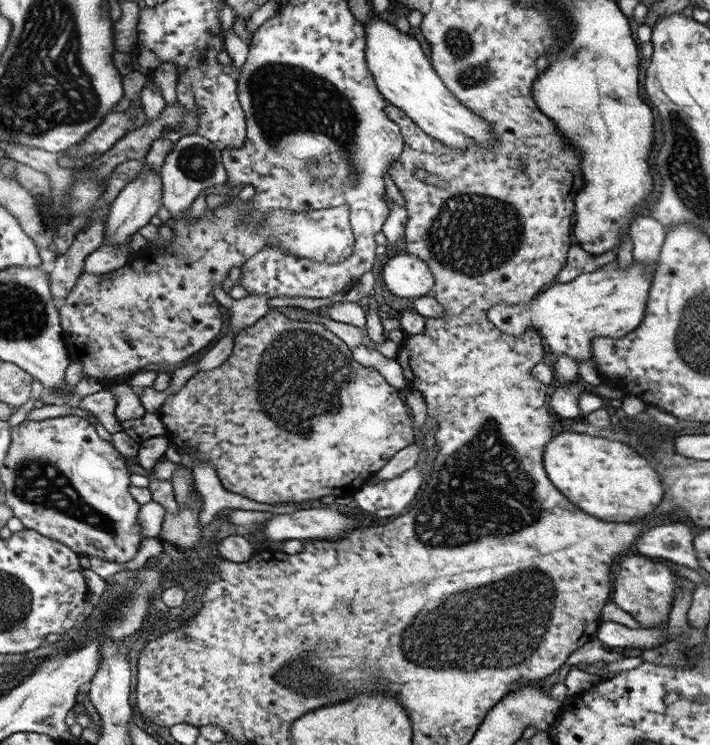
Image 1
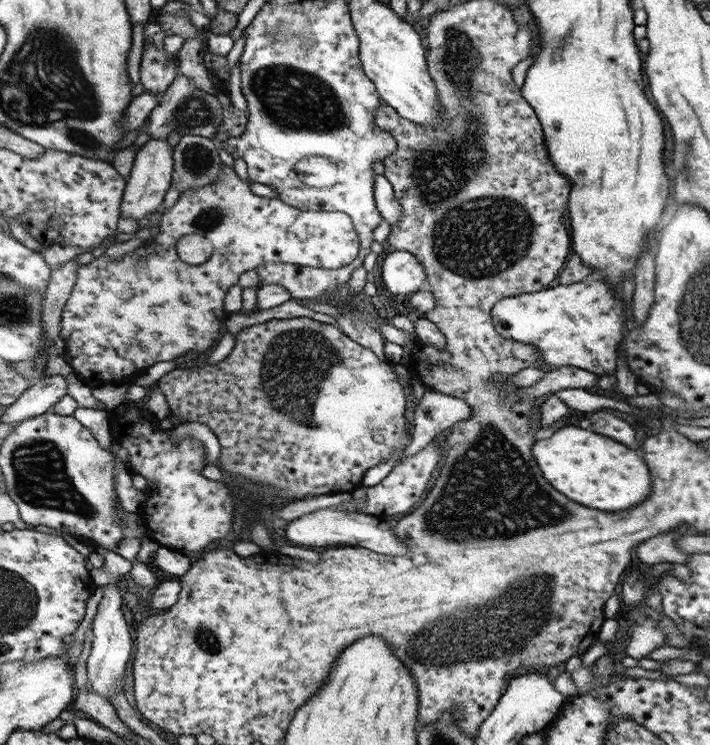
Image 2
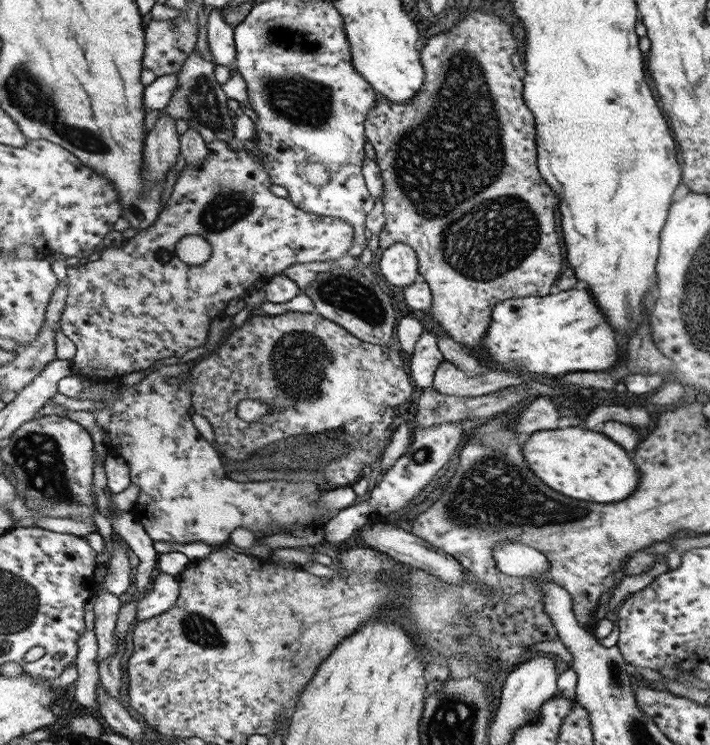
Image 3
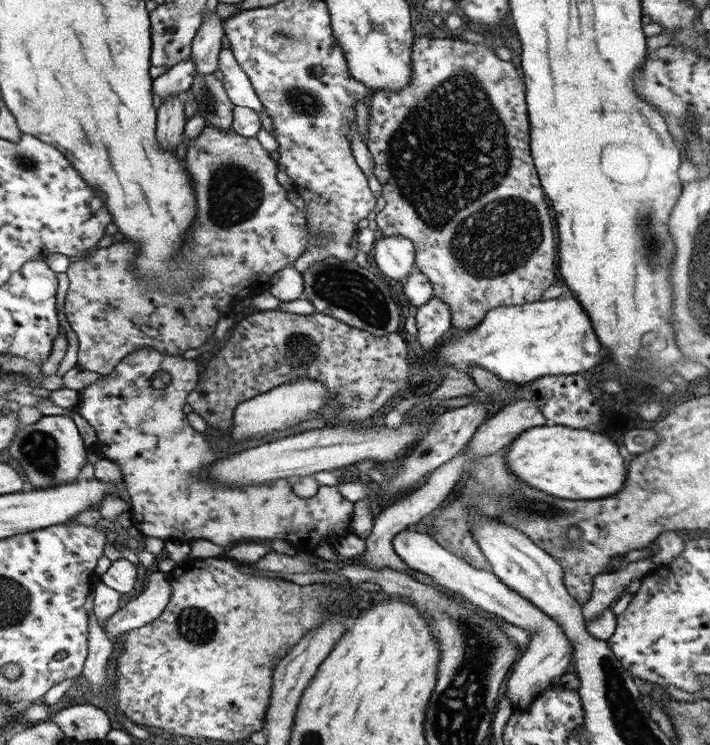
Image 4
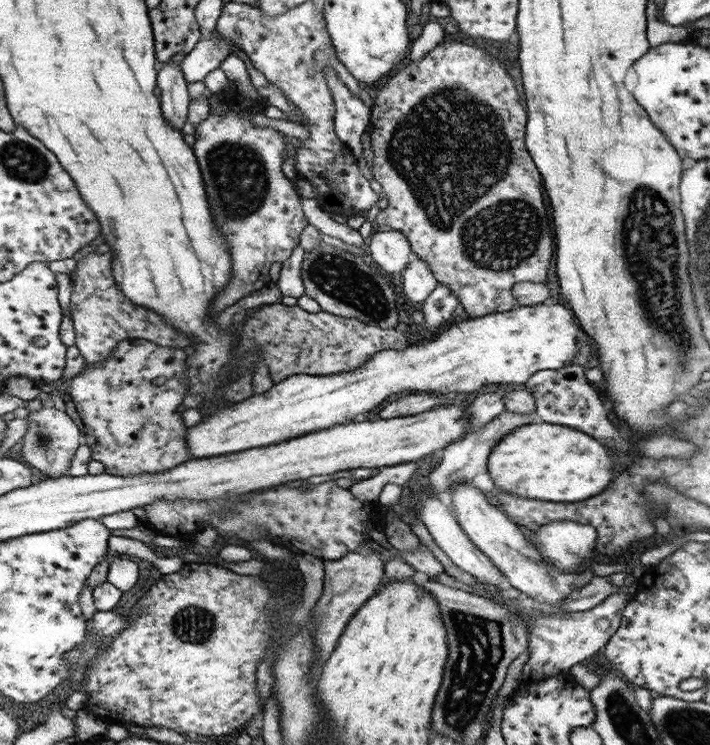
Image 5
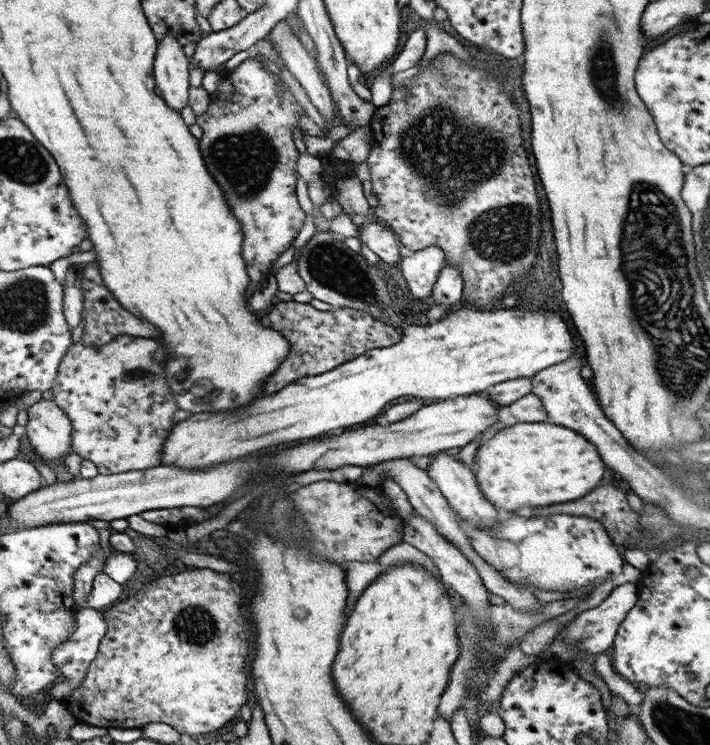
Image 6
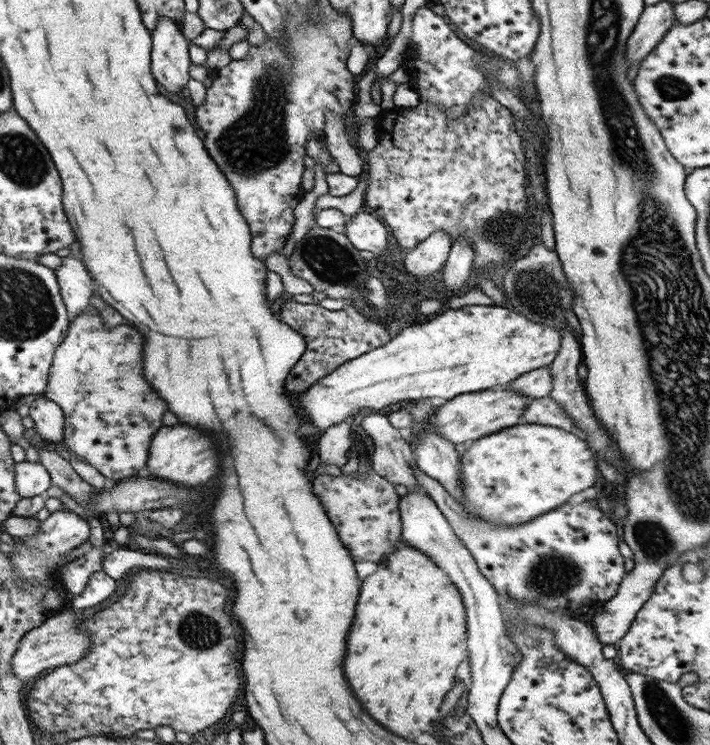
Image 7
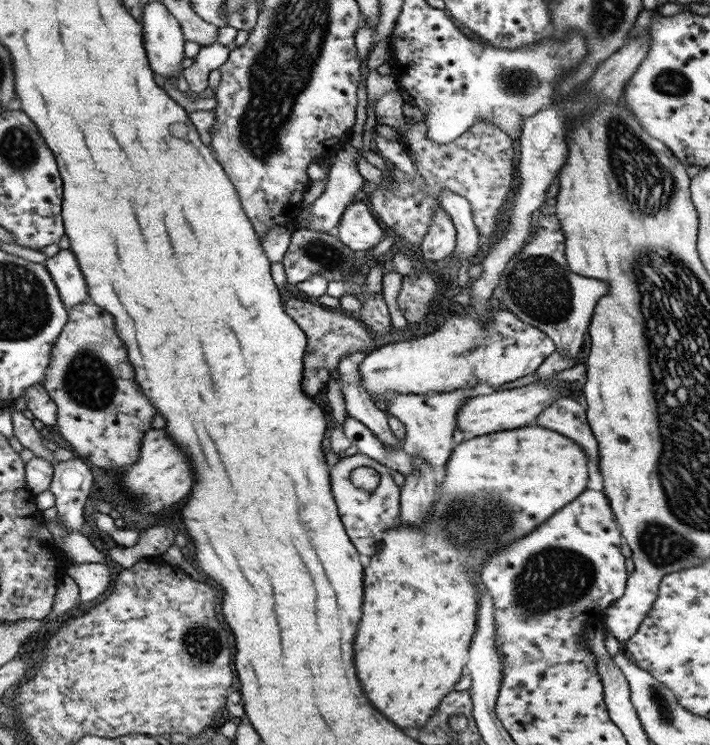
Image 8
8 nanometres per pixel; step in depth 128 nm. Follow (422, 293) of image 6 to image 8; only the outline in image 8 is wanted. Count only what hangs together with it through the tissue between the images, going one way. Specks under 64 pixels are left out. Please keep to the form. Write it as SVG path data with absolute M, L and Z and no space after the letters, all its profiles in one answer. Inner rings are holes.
M441 206L434 210L428 232L418 246L424 260L442 260L456 248L457 230Z

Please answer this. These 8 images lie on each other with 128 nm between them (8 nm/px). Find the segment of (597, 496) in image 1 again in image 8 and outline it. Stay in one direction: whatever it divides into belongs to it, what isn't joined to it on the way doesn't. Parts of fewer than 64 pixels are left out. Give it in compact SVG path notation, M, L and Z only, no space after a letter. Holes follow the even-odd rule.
M534 424L514 430L464 438L452 450L445 464L444 473L439 479L441 479L439 497L434 501L429 517L425 518L425 523L421 527L417 527L402 522L398 526L389 528L380 538L376 552L370 556L370 564L363 570L364 594L366 596L364 596L364 604L362 604L364 616L360 620L360 626L356 632L356 642L354 642L356 672L358 672L358 678L362 682L366 696L370 698L374 708L378 708L382 714L390 716L388 720L398 724L400 728L420 728L422 724L425 725L435 714L438 705L450 692L454 691L454 686L460 680L462 668L466 666L469 659L469 648L474 631L476 631L476 621L478 621L476 618L476 611L479 607L478 586L474 584L474 581L479 578L480 565L484 563L486 556L494 554L496 550L500 550L502 546L512 542L514 538L522 538L522 536L530 534L538 524L546 522L554 512L558 512L562 506L566 506L568 502L578 498L588 486L588 466L586 466L586 454L576 442L572 442L570 438L566 438L554 430Z

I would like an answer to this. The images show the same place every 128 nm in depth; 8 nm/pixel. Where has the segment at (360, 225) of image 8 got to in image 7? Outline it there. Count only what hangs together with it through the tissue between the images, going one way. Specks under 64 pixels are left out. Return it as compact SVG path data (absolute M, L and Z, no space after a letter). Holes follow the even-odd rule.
M362 209L344 224L344 234L356 250L368 250L377 256L383 254L388 246L388 230L380 219Z

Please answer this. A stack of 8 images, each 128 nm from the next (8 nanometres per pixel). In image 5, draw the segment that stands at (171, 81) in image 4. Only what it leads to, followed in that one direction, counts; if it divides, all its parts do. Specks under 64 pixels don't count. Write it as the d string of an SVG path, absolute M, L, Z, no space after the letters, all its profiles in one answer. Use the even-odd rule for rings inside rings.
M228 37L200 39L181 62L186 82L203 82L209 72L218 68L228 55L234 54L232 48L236 47Z

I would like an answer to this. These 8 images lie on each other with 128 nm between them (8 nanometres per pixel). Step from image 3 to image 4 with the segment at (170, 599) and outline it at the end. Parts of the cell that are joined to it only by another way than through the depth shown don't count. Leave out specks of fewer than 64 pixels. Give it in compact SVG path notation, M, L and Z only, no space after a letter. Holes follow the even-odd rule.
M162 570L154 572L144 592L113 614L104 629L111 641L124 632L142 628L160 617L172 596L169 576Z

